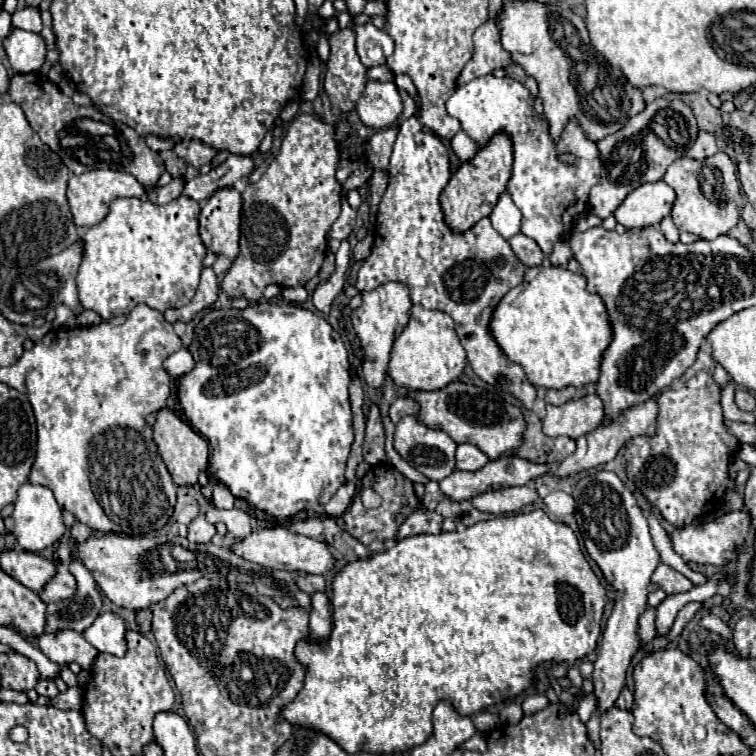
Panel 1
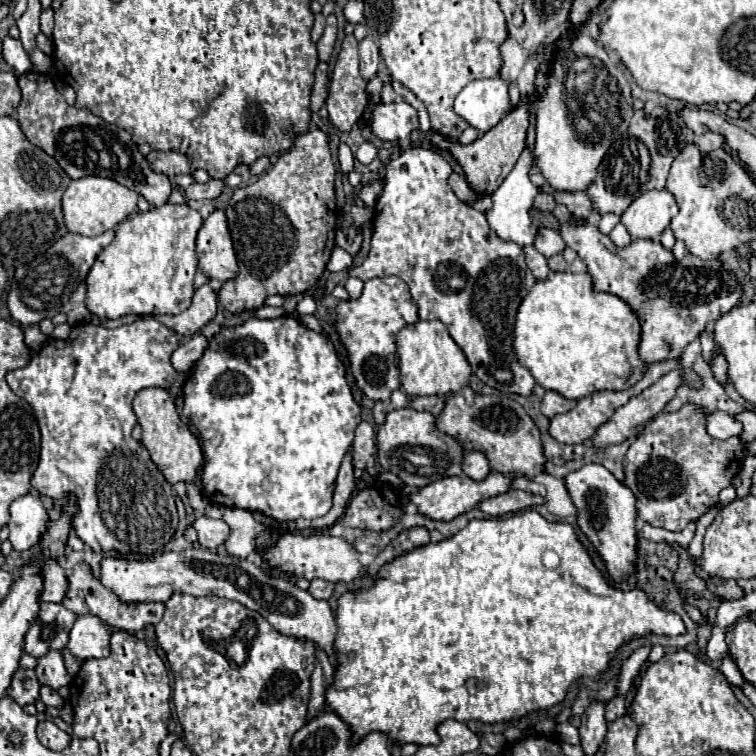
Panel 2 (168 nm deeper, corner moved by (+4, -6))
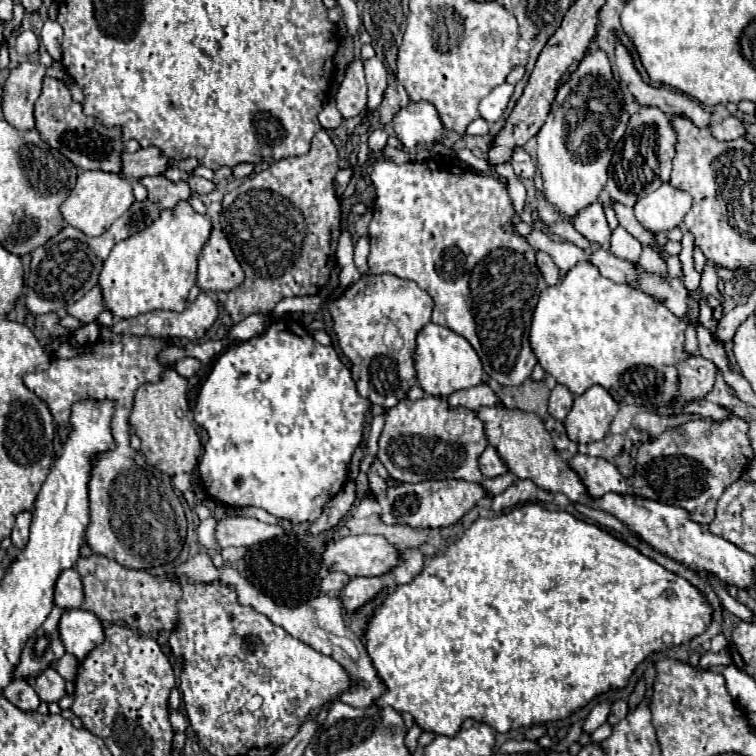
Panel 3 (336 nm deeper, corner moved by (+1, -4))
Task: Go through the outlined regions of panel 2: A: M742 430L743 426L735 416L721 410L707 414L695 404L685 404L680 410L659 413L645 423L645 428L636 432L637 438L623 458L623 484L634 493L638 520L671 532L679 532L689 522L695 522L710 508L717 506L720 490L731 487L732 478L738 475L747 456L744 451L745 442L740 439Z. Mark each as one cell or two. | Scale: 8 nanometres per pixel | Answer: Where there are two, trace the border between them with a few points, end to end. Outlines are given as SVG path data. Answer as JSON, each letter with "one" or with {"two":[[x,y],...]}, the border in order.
{"A":{"two":[[707,414],[704,417],[705,429],[713,437],[739,437]]}}

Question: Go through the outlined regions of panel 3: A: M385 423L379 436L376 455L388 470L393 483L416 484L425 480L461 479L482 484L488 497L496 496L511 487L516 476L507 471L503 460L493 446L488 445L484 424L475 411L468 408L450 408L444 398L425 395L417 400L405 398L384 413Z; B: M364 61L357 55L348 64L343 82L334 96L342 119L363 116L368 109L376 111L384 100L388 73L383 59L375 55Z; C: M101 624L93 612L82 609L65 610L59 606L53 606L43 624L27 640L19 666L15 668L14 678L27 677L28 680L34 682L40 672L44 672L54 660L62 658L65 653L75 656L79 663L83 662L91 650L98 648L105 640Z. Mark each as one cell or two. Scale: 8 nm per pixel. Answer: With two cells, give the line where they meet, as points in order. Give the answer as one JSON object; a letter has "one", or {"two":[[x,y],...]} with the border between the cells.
{"A":{"two":[[488,445],[477,459],[478,469],[486,477],[494,477],[508,472]]},"B":{"two":[[364,62],[363,73],[367,85],[367,109]]},"C":{"two":[[65,610],[58,620],[58,633],[66,652]]}}

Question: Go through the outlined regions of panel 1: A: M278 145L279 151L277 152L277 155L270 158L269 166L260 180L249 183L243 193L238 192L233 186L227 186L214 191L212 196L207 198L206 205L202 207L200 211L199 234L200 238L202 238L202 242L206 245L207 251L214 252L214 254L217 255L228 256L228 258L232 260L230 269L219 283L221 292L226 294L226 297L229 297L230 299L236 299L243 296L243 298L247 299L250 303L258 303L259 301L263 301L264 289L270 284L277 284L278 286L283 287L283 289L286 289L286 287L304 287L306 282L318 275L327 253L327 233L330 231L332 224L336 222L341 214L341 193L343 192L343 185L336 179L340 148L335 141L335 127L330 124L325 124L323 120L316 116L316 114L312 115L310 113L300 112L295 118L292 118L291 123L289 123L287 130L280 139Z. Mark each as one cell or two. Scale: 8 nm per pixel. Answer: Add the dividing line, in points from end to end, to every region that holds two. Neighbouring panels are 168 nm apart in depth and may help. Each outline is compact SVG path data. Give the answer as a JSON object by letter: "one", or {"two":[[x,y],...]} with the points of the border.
{"A":{"two":[[242,193],[238,252],[232,261]]}}

